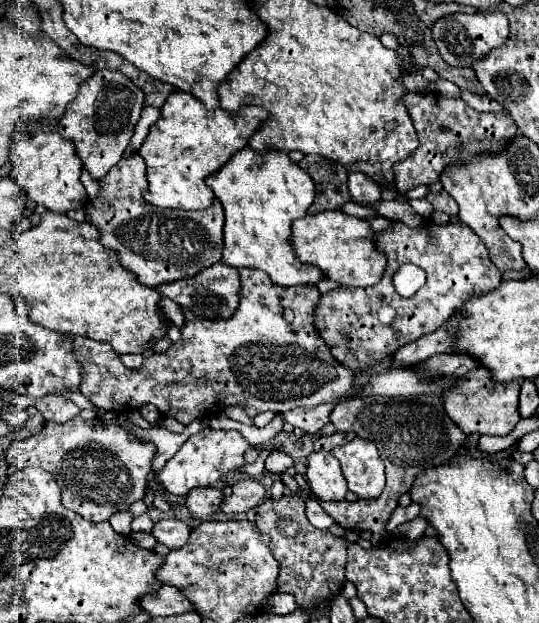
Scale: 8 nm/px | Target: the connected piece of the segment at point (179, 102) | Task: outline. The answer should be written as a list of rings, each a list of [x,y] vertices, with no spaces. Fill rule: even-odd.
[[[181,90],[173,92],[173,96],[169,96],[169,100],[163,104],[159,120],[149,128],[149,134],[139,148],[139,154],[147,164],[149,180],[149,192],[145,194],[145,200],[159,208],[209,208],[215,194],[205,184],[205,178],[223,168],[233,158],[233,152],[247,146],[249,138],[255,134],[255,110],[259,108],[247,106],[237,114],[221,108],[217,108],[217,112],[209,112],[193,94]]]

